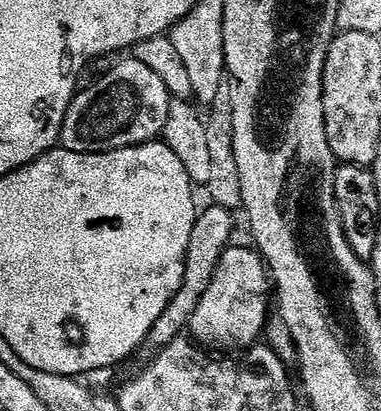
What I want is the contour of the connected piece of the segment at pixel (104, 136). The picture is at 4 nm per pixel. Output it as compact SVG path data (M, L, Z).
M132 56L126 58L126 62L111 67L94 86L74 94L61 129L60 145L64 149L80 154L102 154L156 142L162 137L171 101L169 89L147 64L139 64Z

